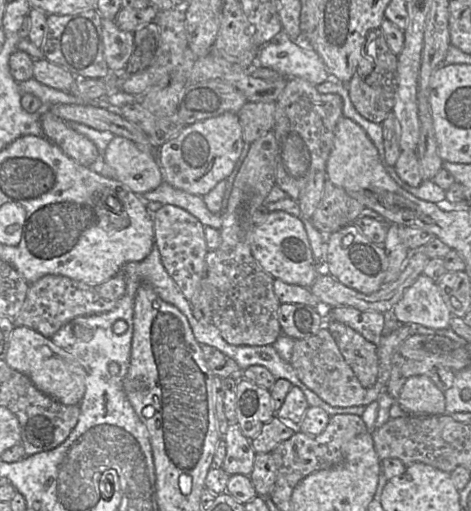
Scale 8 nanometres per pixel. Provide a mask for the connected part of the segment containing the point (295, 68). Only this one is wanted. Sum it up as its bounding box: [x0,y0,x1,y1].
[253,30,332,86]

